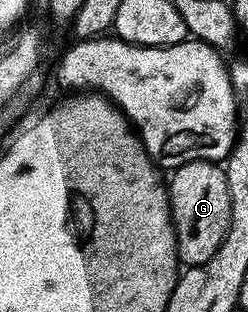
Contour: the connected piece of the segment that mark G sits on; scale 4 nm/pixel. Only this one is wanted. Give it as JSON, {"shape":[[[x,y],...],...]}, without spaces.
{"shape":[[[186,162],[183,166],[174,167],[172,178],[169,178],[167,186],[167,201],[171,203],[171,223],[175,226],[175,247],[179,253],[180,263],[184,267],[200,266],[205,264],[205,260],[209,260],[217,252],[217,248],[221,248],[221,244],[227,235],[227,229],[231,223],[231,197],[229,196],[229,184],[227,183],[227,172],[222,165],[213,162]]]}

